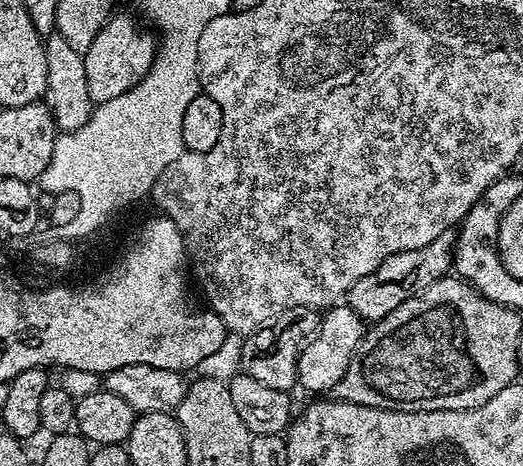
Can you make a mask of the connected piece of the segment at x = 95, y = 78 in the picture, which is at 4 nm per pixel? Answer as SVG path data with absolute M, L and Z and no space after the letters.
M112 16L82 54L89 96L95 104L113 100L113 96L121 96L121 92L129 92L129 88L136 86L147 74L154 58L154 39L135 30L129 19L119 17Z

